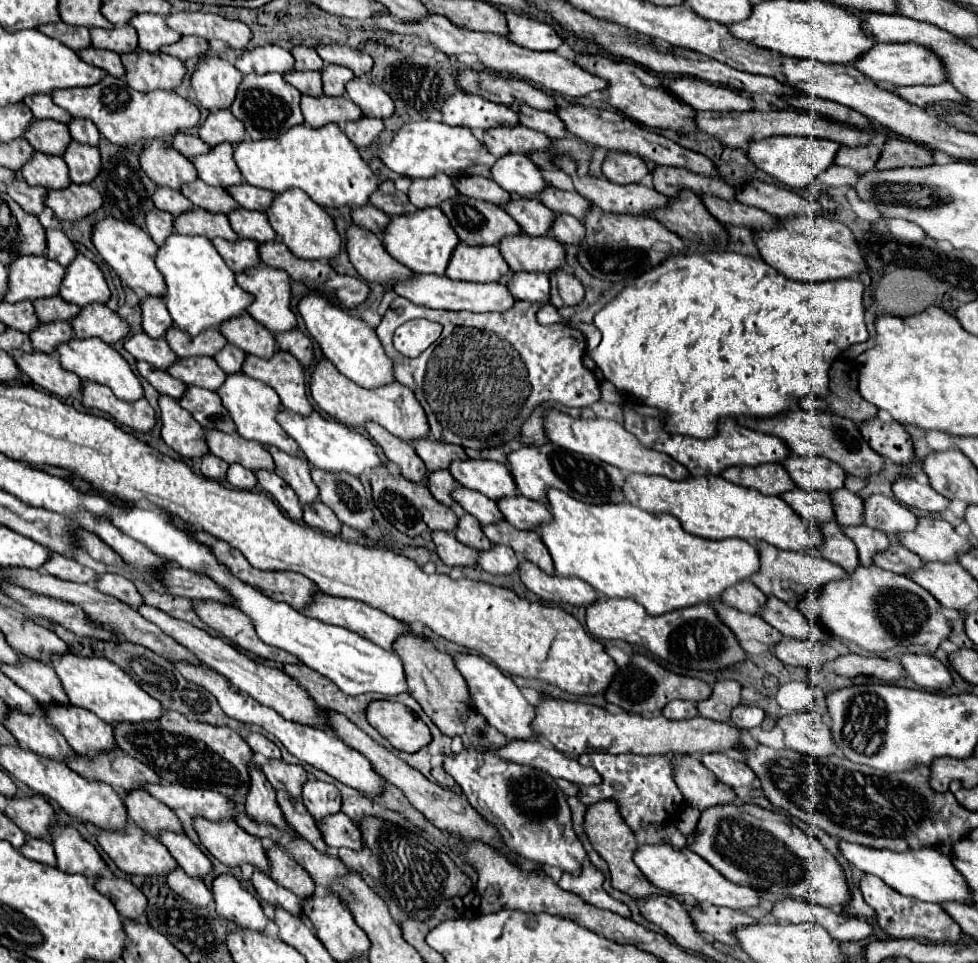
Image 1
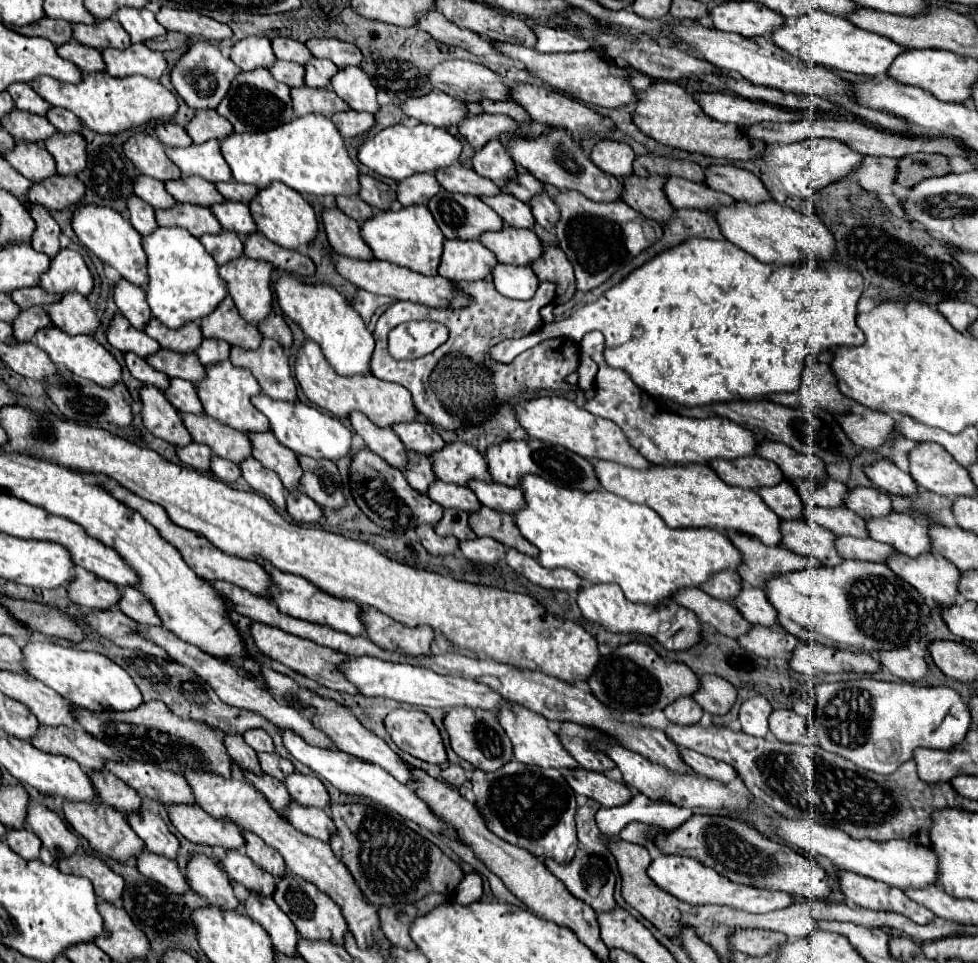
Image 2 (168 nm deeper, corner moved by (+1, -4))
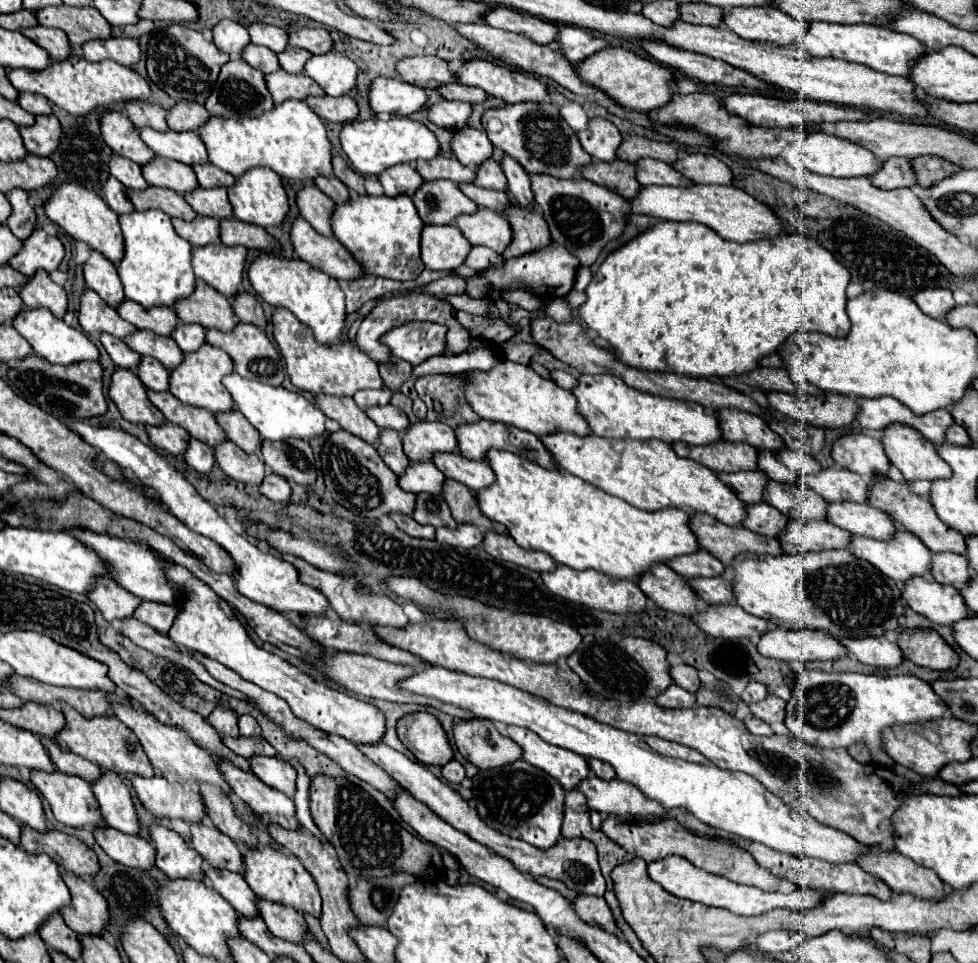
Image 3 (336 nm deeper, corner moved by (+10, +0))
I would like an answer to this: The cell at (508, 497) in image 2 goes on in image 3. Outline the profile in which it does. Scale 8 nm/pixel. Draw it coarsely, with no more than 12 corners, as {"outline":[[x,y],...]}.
{"outline":[[460,453],[436,455],[432,461],[444,477],[472,491],[494,483],[484,461]]}

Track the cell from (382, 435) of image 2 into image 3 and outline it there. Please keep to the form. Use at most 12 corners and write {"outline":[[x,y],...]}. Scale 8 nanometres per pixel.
{"outline":[[316,395],[342,429],[376,443],[380,429],[352,397]]}

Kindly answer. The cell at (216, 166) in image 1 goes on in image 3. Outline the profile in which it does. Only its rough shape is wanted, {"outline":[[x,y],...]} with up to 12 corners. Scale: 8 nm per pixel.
{"outline":[[138,129],[160,157],[208,163],[196,131]]}

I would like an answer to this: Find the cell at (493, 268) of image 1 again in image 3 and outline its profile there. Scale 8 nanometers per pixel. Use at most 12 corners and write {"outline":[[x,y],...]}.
{"outline":[[424,225],[422,263],[460,267],[470,247],[456,225]]}

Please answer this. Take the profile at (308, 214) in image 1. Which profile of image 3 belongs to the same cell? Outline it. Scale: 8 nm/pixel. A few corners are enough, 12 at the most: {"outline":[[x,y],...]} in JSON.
{"outline":[[266,167],[236,177],[236,219],[278,227],[288,213],[282,181]]}

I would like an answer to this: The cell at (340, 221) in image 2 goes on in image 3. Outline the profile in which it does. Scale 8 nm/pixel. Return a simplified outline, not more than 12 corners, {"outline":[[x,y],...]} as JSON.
{"outline":[[314,183],[296,193],[300,215],[322,235],[332,235],[336,203]]}

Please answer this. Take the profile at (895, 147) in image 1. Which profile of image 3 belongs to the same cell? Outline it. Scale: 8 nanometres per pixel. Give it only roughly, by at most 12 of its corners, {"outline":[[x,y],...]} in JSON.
{"outline":[[932,155],[912,159],[918,185],[952,177],[954,163]]}

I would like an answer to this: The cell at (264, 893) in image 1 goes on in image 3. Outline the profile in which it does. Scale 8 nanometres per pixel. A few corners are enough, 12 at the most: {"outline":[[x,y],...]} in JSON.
{"outline":[[208,819],[190,823],[192,847],[216,869],[242,873],[238,845]]}

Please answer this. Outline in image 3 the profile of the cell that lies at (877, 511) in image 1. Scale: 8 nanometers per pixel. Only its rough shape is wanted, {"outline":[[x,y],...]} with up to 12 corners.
{"outline":[[842,467],[802,475],[828,503],[866,503],[868,483]]}

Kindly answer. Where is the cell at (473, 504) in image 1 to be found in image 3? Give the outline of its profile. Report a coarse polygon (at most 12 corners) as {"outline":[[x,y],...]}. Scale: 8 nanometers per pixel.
{"outline":[[408,463],[398,485],[410,493],[440,493],[434,463]]}

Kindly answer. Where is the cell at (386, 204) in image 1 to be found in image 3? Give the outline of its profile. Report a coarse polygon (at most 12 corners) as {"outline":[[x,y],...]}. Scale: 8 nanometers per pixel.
{"outline":[[340,155],[332,167],[348,189],[364,195],[364,177],[352,171]]}

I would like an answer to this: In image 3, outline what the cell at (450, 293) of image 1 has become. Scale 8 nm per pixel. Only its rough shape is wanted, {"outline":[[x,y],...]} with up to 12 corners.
{"outline":[[296,217],[294,253],[334,279],[364,277],[356,259],[334,237]]}

